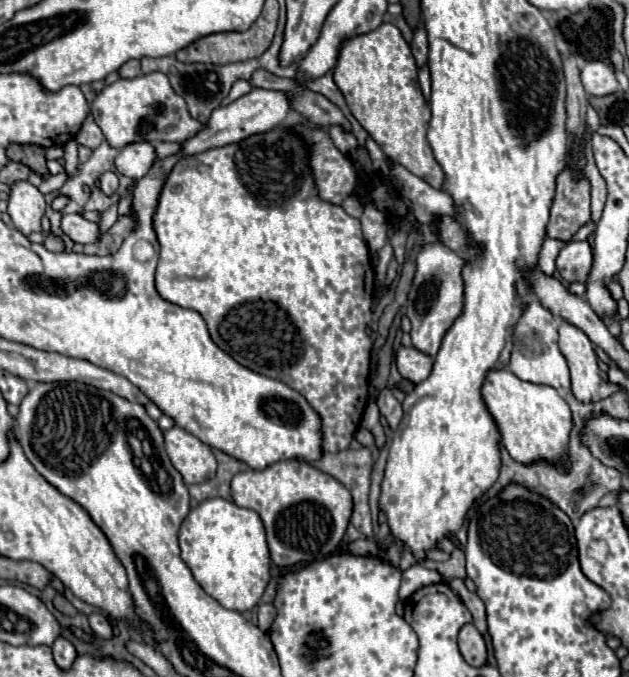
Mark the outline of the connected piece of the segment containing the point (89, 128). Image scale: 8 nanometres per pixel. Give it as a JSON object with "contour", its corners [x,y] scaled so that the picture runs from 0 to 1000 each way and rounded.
{"contour":[[[148,168],[138,171],[138,177],[132,180],[132,186],[129,186],[129,192],[122,195],[119,207],[122,207],[122,213],[132,213],[132,216],[138,216],[138,219],[145,219],[145,222],[154,219],[154,216],[164,210],[164,195],[161,195],[161,189],[151,183]]]}

